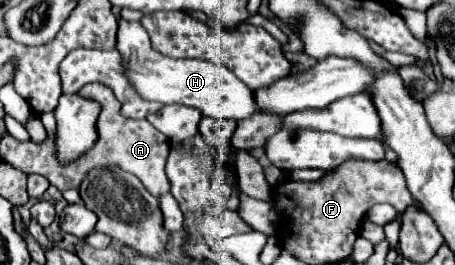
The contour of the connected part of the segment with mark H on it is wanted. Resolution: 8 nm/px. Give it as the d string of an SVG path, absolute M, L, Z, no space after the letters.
M119 19L119 37L117 37L117 51L123 57L125 77L133 85L139 97L157 103L181 103L187 107L199 109L203 115L215 119L245 119L255 113L253 91L243 85L229 69L219 67L211 61L201 59L171 59L159 55L147 31L139 21L123 21Z

